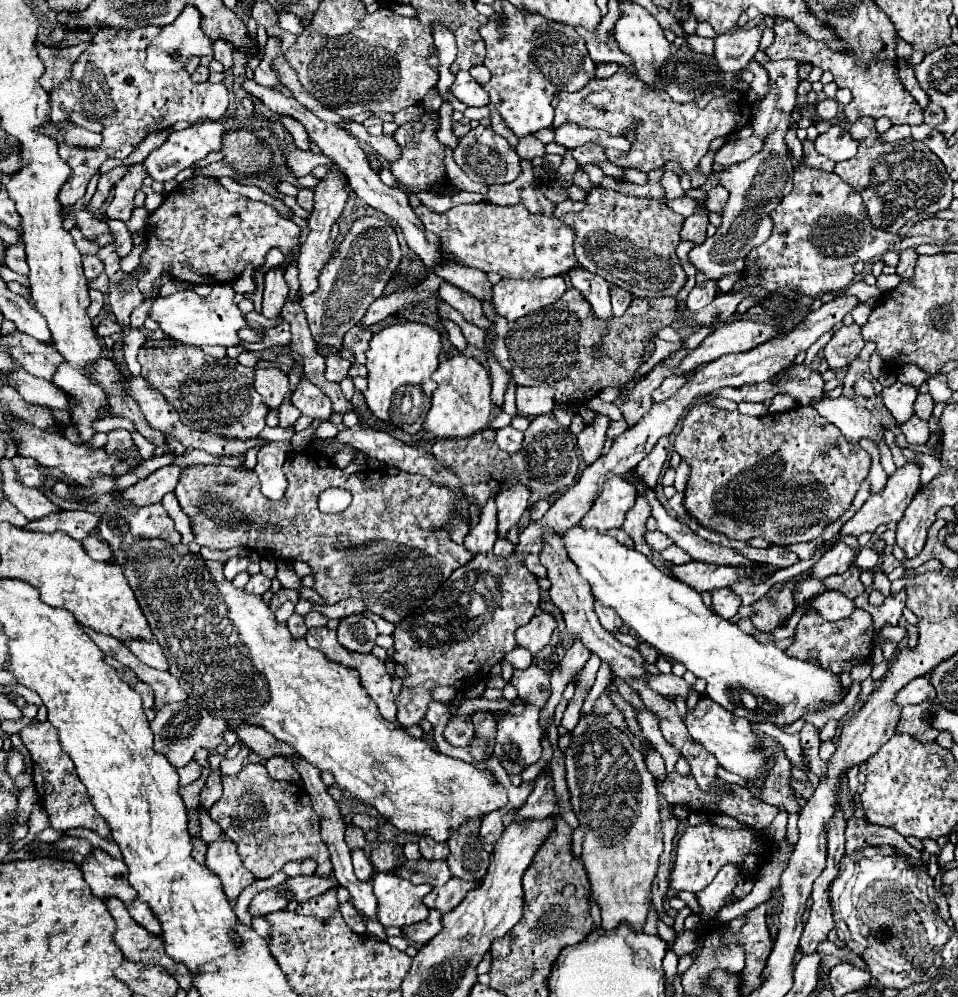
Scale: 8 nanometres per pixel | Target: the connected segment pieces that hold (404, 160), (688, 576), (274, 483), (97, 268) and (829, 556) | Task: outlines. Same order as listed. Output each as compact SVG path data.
M423 110L421 116L417 116L411 122L405 122L393 132L395 142L401 148L401 156L391 162L391 172L399 184L397 188L405 190L407 194L417 194L419 190L439 194L447 188L453 188L451 182L447 180L447 170L443 164L445 146L437 138L437 128L439 128L439 116L435 112Z
M691 560L689 564L683 564L683 566L669 566L669 570L671 570L671 576L693 586L697 592L725 588L725 586L737 582L739 578L743 578L741 570L737 570L737 568L703 564L703 562L695 562L695 560Z
M269 442L257 454L257 466L253 470L261 480L261 492L271 500L279 500L287 488L287 480L281 466L287 458L289 448L289 442Z
M87 256L87 258L83 258L83 272L85 272L85 278L91 282L103 272L103 264L97 258Z
M837 542L829 552L825 552L825 556L811 568L811 578L817 578L817 580L823 580L831 574L841 574L845 572L851 562L855 558L855 550L849 548L847 544L843 542Z

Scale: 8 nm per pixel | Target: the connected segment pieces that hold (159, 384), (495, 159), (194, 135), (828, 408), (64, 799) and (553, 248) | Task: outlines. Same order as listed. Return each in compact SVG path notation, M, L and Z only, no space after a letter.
M195 346L141 348L141 376L151 388L161 392L175 408L181 422L193 430L233 436L239 440L257 438L265 426L269 408L253 388L253 368L241 366L235 358L213 358Z
M477 126L467 136L459 138L457 148L453 150L453 158L459 164L459 168L473 182L483 182L483 184L489 184L489 186L513 182L521 174L517 152L509 146L509 142L503 136L495 134L491 128L485 128L485 126Z
M201 120L201 124L191 124L187 130L181 132L171 132L167 142L149 154L149 158L143 162L149 176L157 182L167 182L173 180L181 170L189 168L191 164L203 160L209 152L213 150L221 150L223 146L223 134L225 134L225 126L221 120Z
M823 396L813 402L813 408L825 420L835 424L849 442L859 442L861 438L871 438L877 442L883 438L883 428L879 420L849 396Z
M45 722L45 724L29 724L19 732L23 744L27 746L31 760L33 760L33 780L35 780L35 788L37 794L41 798L40 804L47 810L51 827L66 831L77 827L89 828L93 832L97 832L103 838L111 838L109 826L107 822L101 818L101 814L95 812L85 786L81 784L73 762L69 760L69 754L61 748L59 740L57 740L57 730Z
M461 204L445 214L419 206L415 208L415 214L429 232L441 236L447 258L479 268L481 272L497 272L501 278L535 280L565 274L569 268L579 266L573 254L573 228L545 214L531 214L527 208L521 208L521 204Z

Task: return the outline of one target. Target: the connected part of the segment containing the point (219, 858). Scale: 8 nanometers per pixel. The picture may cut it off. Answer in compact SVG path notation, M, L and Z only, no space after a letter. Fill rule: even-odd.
M229 838L217 840L209 846L205 864L211 872L215 872L221 878L223 892L229 900L237 900L243 888L251 886L255 880L255 876L245 870L237 848L233 846L233 842L229 842Z

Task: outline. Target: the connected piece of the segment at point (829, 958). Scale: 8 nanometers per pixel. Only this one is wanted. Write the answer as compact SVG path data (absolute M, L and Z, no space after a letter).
M823 940L817 948L817 954L821 956L821 962L827 966L827 968L833 968L837 962L851 962L855 964L857 968L865 968L865 962L855 954L851 952L849 948L837 948L833 942L829 940Z

